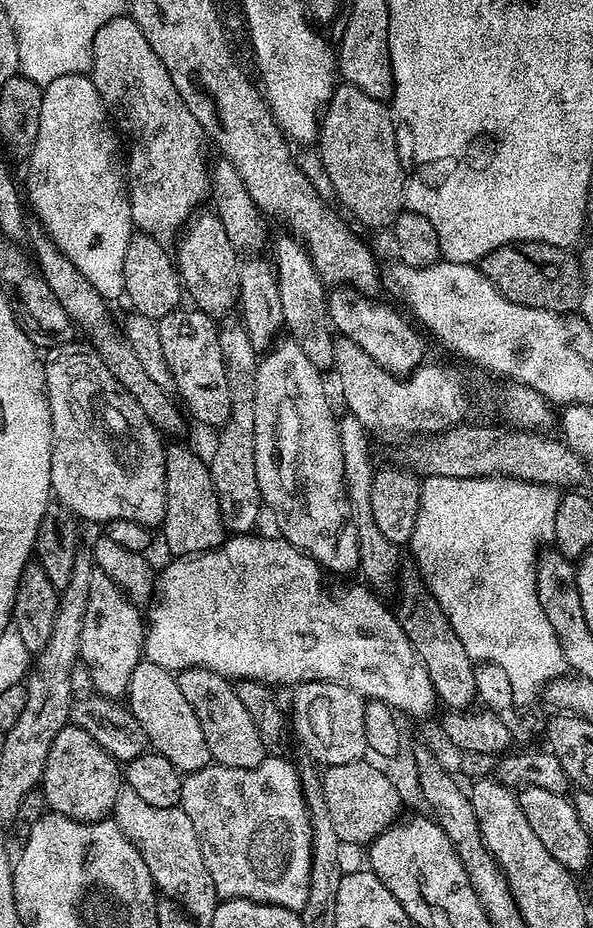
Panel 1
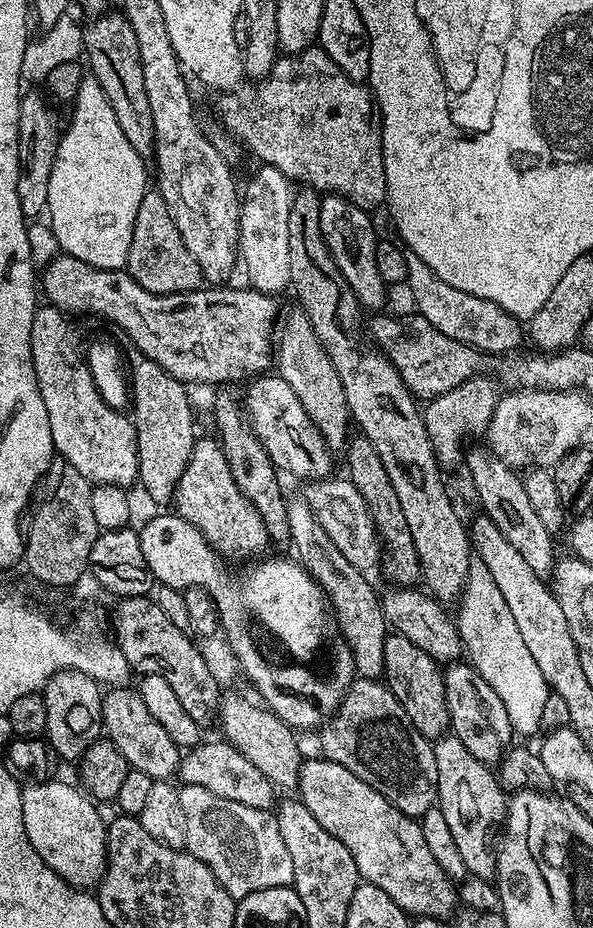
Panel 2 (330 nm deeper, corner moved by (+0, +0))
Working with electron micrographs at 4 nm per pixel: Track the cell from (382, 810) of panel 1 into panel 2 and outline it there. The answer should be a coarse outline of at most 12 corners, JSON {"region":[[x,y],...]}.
{"region":[[221,699],[218,728],[277,789],[295,789],[297,733],[267,707]]}

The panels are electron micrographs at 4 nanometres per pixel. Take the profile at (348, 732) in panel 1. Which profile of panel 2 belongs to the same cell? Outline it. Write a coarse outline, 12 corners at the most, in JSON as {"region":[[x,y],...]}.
{"region":[[387,684],[347,685],[319,729],[323,759],[421,818],[433,741]]}

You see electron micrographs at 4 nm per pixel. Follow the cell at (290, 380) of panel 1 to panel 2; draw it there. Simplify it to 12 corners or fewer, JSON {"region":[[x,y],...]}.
{"region":[[269,164],[243,185],[247,283],[290,284],[293,181]]}

